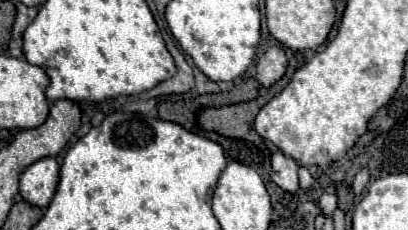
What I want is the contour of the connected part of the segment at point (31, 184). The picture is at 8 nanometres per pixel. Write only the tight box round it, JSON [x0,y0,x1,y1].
[19,158,59,208]

